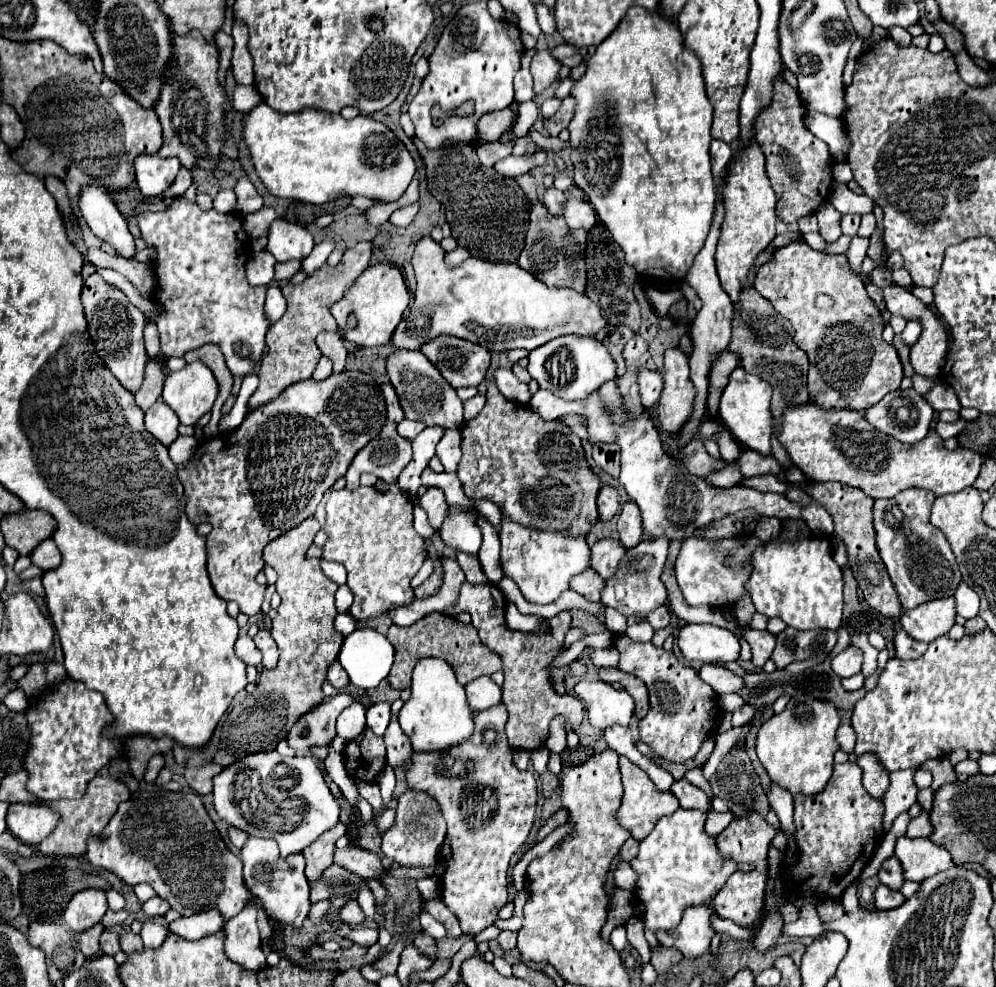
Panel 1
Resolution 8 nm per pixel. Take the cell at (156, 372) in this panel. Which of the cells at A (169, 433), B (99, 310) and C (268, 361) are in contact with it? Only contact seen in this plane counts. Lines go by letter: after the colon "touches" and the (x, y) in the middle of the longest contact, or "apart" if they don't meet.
A: touches (152, 404)
B: touches (143, 377)
C: apart

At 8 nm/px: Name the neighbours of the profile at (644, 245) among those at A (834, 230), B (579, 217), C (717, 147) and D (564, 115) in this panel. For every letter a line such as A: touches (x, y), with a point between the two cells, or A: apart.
A: apart
B: touches (592, 207)
C: touches (710, 161)
D: touches (573, 109)

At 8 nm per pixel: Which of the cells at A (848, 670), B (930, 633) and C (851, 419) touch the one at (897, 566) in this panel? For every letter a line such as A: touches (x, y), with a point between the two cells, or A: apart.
A: apart
B: touches (927, 601)
C: touches (905, 489)

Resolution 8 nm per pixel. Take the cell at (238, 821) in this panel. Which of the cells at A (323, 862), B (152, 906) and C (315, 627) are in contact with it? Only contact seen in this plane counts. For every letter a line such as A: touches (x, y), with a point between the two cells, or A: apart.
A: touches (320, 835)
B: apart
C: touches (248, 754)

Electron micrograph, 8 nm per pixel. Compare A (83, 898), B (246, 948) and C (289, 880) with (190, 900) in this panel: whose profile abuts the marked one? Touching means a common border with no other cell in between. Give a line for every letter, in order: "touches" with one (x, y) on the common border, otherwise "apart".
A: apart
B: touches (239, 911)
C: touches (243, 876)

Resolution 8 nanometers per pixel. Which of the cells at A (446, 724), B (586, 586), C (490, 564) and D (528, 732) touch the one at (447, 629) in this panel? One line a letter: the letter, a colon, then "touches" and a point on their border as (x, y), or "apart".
A: touches (444, 661)
B: apart
C: apart
D: touches (488, 646)

